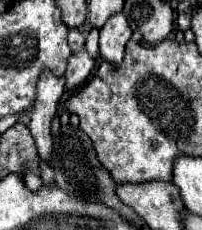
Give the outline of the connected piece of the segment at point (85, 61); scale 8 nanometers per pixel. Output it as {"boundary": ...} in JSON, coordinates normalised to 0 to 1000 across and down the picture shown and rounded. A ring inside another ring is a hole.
{"boundary":[[[431,213],[371,222],[351,239],[342,283],[332,283],[332,309],[322,309],[322,343],[332,343],[322,387],[371,387],[371,378],[411,370],[450,335],[460,283],[470,283],[470,265],[460,265],[460,248],[441,239]]]}

